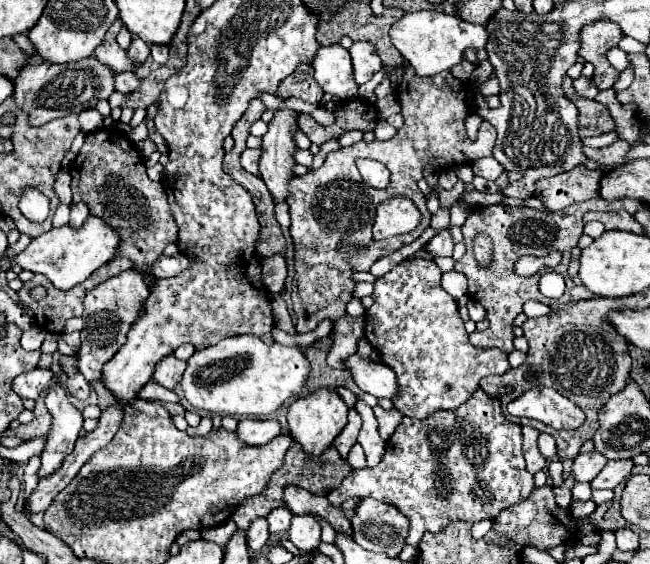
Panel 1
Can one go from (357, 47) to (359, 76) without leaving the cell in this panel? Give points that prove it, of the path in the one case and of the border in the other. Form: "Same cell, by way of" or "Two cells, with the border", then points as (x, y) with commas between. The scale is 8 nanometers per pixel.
Same cell, by way of (359, 62)

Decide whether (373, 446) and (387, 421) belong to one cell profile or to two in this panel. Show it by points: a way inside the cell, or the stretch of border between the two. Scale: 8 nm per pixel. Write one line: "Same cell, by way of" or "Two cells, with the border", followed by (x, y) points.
Two cells, with the border (373, 409), (374, 414), (377, 418), (380, 436), (382, 437), (382, 440), (386, 441)

